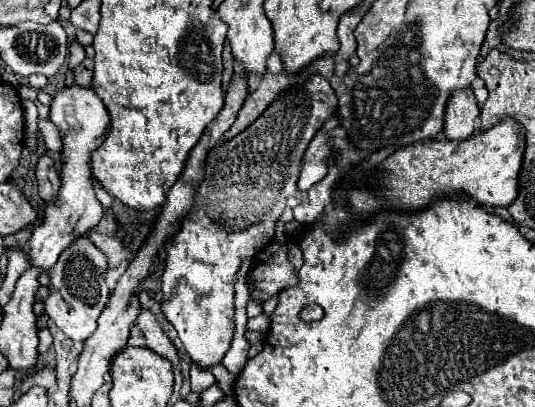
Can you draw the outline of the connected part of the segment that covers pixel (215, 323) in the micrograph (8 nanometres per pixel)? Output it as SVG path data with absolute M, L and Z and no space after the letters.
M314 76L302 88L282 94L248 130L230 142L222 142L208 152L206 178L194 198L194 208L182 220L180 232L166 242L166 270L162 274L162 312L176 328L184 354L200 370L210 370L222 364L234 338L234 278L242 256L254 256L274 238L274 224L286 208L286 200L298 192L296 180L300 160L314 134L326 120L336 116L336 94L328 80Z

